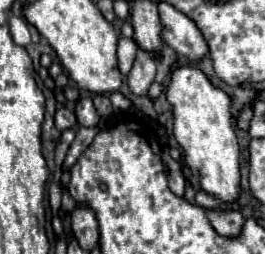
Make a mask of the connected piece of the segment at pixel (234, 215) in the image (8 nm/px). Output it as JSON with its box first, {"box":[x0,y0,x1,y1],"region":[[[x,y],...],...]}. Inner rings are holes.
{"box":[208,209,244,237],"region":[[[208,209],[208,219],[214,225],[214,229],[222,235],[222,237],[240,237],[242,233],[242,225],[244,225],[244,217],[240,215],[240,211],[216,211],[216,209]]]}

